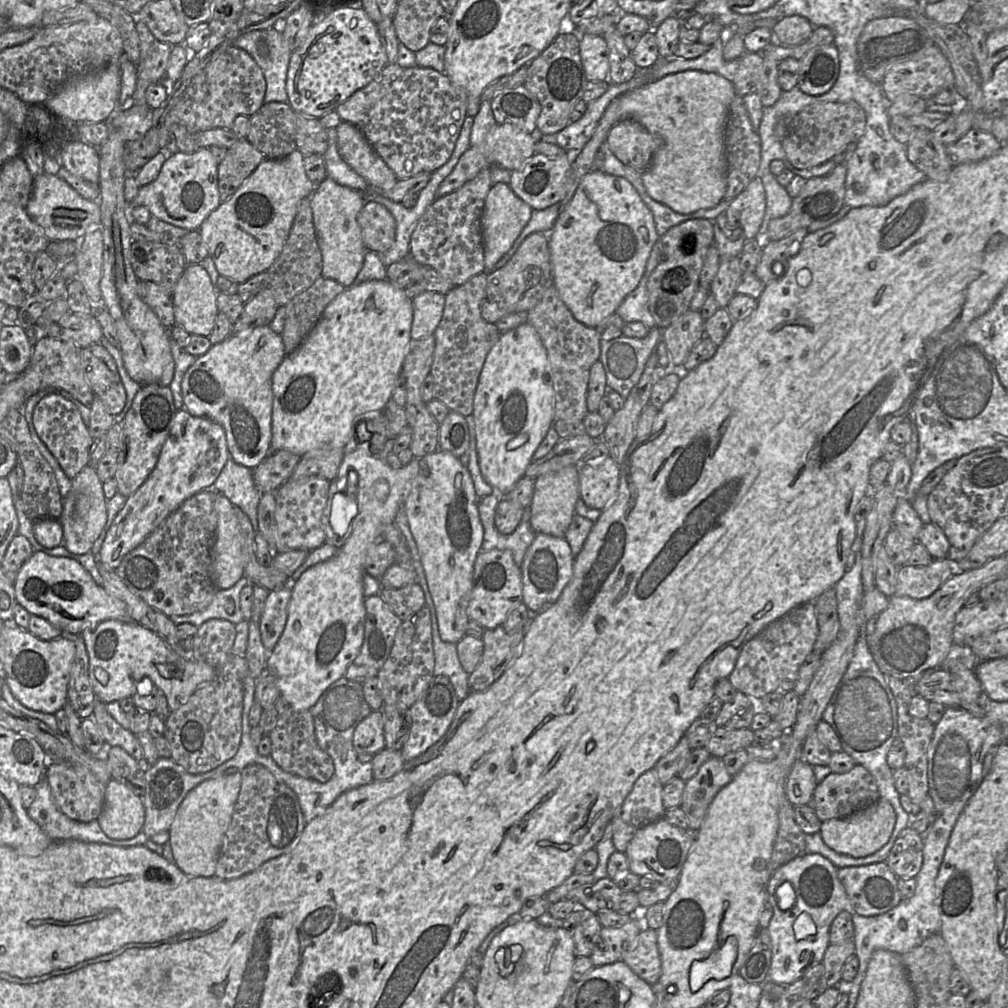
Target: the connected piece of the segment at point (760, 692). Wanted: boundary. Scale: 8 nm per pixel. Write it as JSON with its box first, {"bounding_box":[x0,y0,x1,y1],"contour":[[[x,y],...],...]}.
{"bounding_box":[728,602,818,701],"contour":[[[807,602],[768,625],[742,648],[728,679],[737,691],[758,701],[772,692],[793,690],[798,671],[813,651],[818,636],[815,605]]]}

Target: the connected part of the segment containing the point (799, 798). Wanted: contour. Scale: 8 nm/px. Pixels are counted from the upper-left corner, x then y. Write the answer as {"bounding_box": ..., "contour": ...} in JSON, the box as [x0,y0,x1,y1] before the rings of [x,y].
{"bounding_box":[786,760,817,806],"contour":[[[804,760],[794,763],[786,780],[786,795],[793,806],[812,805],[817,781],[813,768]]]}

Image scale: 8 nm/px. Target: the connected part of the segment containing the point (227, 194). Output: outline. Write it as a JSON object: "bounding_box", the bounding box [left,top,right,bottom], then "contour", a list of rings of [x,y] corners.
{"bounding_box":[217,138,264,202],"contour":[[[246,138],[238,139],[228,148],[217,168],[221,202],[228,200],[264,159]]]}

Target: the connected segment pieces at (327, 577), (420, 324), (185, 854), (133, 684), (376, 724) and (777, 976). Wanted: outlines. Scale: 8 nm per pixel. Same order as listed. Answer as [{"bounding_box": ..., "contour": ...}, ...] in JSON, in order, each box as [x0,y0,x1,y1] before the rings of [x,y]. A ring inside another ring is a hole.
[{"bounding_box":[267,447,420,710],"contour":[[[361,447],[348,450],[345,454],[335,479],[347,477],[350,470],[354,470],[358,474],[358,514],[352,523],[352,534],[343,546],[337,547],[339,549],[336,555],[311,566],[298,580],[291,580],[289,587],[291,587],[292,596],[288,606],[287,623],[268,658],[267,671],[274,677],[281,696],[291,707],[309,710],[331,684],[343,677],[347,667],[359,654],[365,631],[366,610],[363,580],[366,573],[367,550],[383,536],[383,528],[394,523],[397,512],[403,507],[419,468],[420,458],[415,457],[402,468],[393,469],[385,461],[373,456],[367,449]]]},{"bounding_box":[411,292,445,340],"contour":[[[423,292],[412,299],[412,305],[411,338],[417,340],[434,334],[443,316],[445,295]]]},{"bounding_box":[168,771,241,878],"contour":[[[241,771],[223,774],[200,783],[180,804],[168,832],[175,864],[183,873],[206,878],[215,875],[223,838],[231,823],[241,785]]]},{"bounding_box":[80,620,217,712],"contour":[[[106,620],[94,628],[86,628],[80,636],[89,656],[89,676],[93,691],[97,699],[104,703],[119,702],[123,698],[132,697],[138,692],[139,682],[143,678],[149,678],[164,692],[172,712],[185,704],[200,686],[211,682],[217,675],[217,671],[209,664],[195,660],[192,656],[178,655],[156,633],[133,621]]]},{"bounding_box":[353,710,385,755],"contour":[[[381,710],[372,711],[355,728],[353,747],[357,754],[375,755],[385,748],[384,723]]]},{"bounding_box":[767,853,855,985],"contour":[[[804,853],[780,866],[771,875],[767,884],[767,901],[774,914],[767,927],[772,943],[768,980],[789,985],[804,977],[807,971],[822,962],[830,945],[830,926],[836,916],[842,911],[855,912],[837,873],[838,868],[826,857]],[[784,882],[789,882],[796,894],[796,902],[789,910],[782,910],[777,900],[776,891]]]}]

